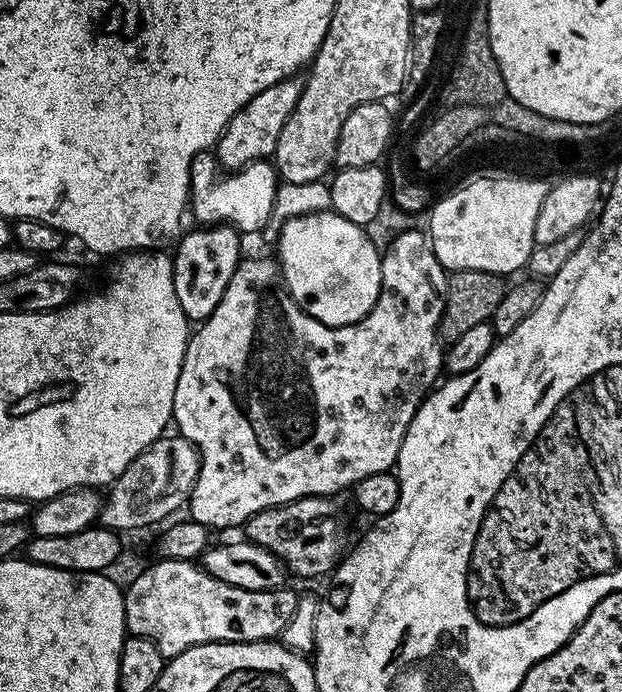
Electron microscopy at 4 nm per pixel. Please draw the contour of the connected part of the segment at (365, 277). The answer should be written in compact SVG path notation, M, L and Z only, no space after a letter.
M331 210L294 217L286 221L280 231L278 263L287 295L297 302L302 302L306 314L331 328L357 324L376 305L380 297L382 252L381 249L376 249L375 242L364 232L367 231L361 225L350 222Z

